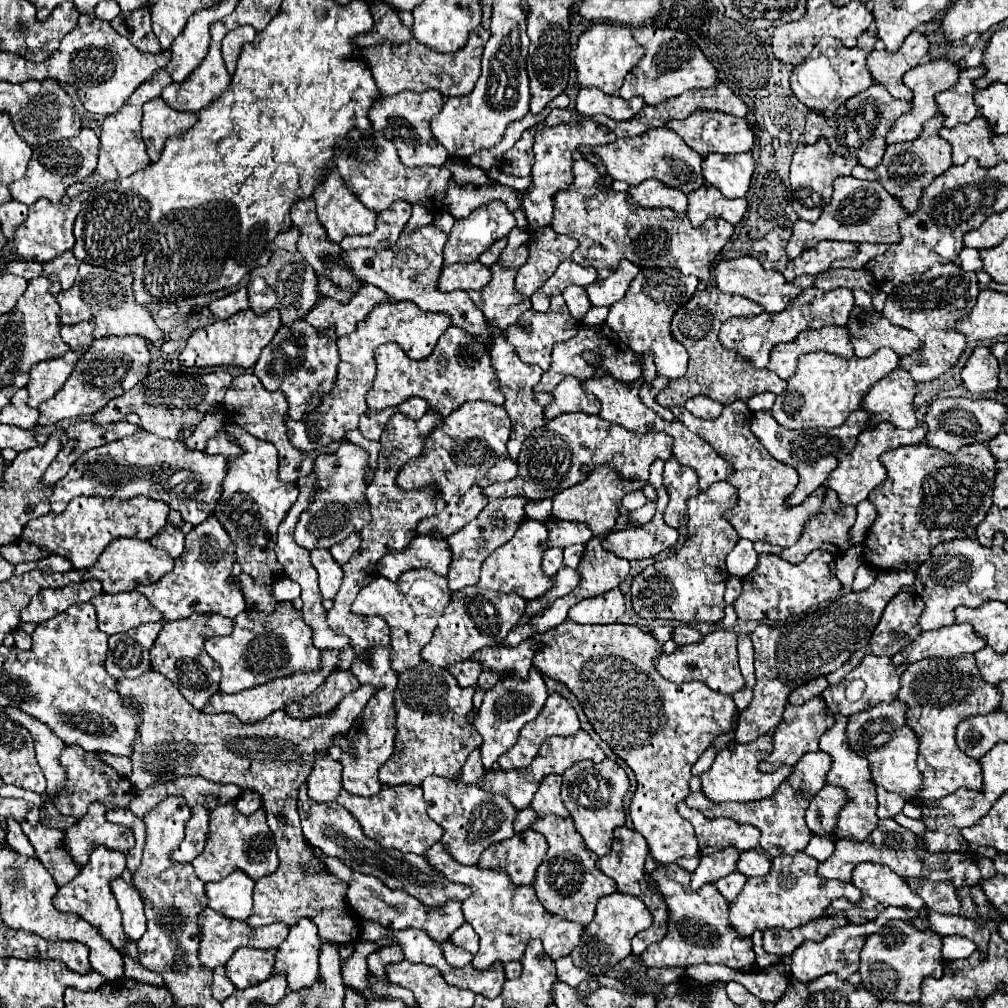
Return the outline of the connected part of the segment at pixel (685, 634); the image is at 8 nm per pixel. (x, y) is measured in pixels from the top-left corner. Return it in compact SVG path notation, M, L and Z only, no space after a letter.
M678 626L672 630L672 640L682 646L682 644L692 644L698 642L702 638L702 634L698 630L694 630L692 626Z

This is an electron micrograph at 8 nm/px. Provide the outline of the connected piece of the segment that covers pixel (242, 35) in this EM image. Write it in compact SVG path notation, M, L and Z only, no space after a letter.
M240 26L232 32L228 32L222 40L222 54L224 54L224 62L226 62L226 68L230 74L234 74L236 70L236 62L240 58L240 52L242 52L242 46L252 40L256 36L256 30L252 26Z

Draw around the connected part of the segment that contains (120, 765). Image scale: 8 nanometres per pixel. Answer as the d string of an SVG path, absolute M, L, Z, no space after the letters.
M98 752L103 762L112 766L121 777L128 778L131 775L132 766L131 761L127 757L114 756L108 752Z

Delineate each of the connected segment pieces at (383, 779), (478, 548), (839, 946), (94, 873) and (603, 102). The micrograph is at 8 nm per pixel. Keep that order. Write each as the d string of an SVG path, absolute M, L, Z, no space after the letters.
M420 662L420 666L398 674L394 692L396 750L378 772L380 784L422 784L428 774L454 778L462 770L468 754L482 744L474 726L466 722L466 714L472 710L472 696L474 688L460 688L446 668L428 662Z
M492 498L486 504L484 512L480 512L480 516L476 516L476 520L472 520L472 524L468 524L468 528L462 528L460 532L456 532L456 534L452 534L448 538L448 544L452 548L452 564L450 564L450 572L448 572L448 588L452 592L456 592L456 590L460 590L464 586L474 586L478 582L482 562L498 546L502 546L508 540L512 540L514 532L522 524L522 520L526 520L526 512L524 512L526 502L530 502L530 500L524 500L524 498Z
M888 908L886 912L882 912L876 920L864 924L864 926L854 926L854 924L846 924L844 928L836 928L834 932L830 932L822 942L812 942L806 940L802 944L802 948L796 948L796 952L792 952L790 956L790 966L792 966L792 976L800 982L808 982L814 980L818 976L824 976L828 972L834 972L840 976L840 980L848 980L854 972L858 972L860 968L860 950L868 938L868 934L876 932L880 928L880 922L886 922L890 918L902 918L902 920L916 920L918 912L914 910L906 910L906 908Z
M96 848L88 860L86 866L82 866L82 870L78 872L78 876L74 880L70 880L66 886L58 888L56 896L54 896L54 906L60 912L76 912L80 916L84 916L84 920L88 920L90 924L94 924L96 928L100 928L102 936L106 940L110 940L120 952L122 944L126 940L124 930L122 930L122 914L120 908L116 904L116 898L112 894L110 882L120 878L124 868L126 868L126 852L120 850L110 850L110 848Z
M584 88L578 92L578 98L576 98L576 110L582 116L604 114L616 122L630 120L632 116L638 116L644 106L646 104L644 104L642 96L636 96L632 100L624 100L614 94L604 94L598 88Z

